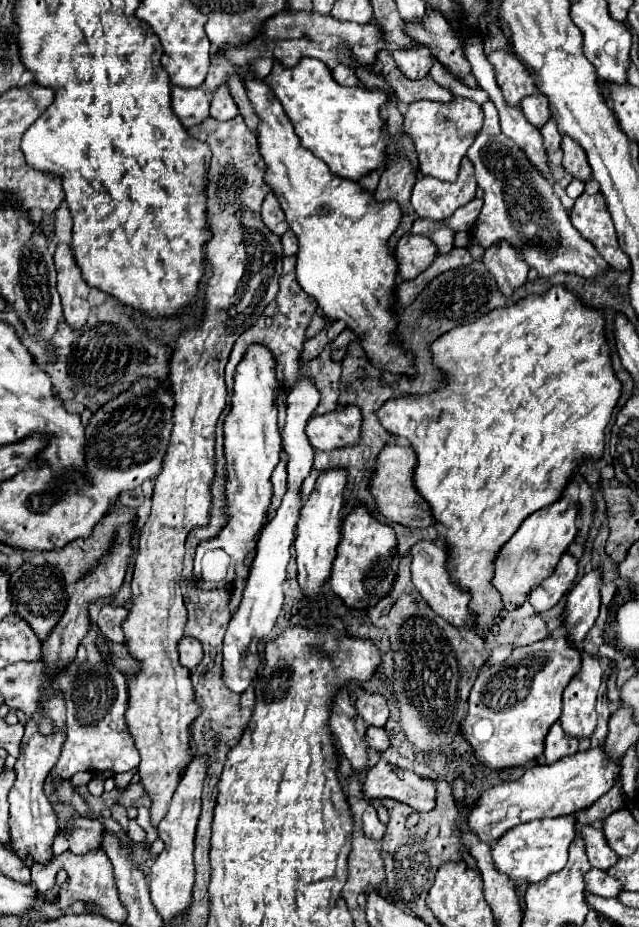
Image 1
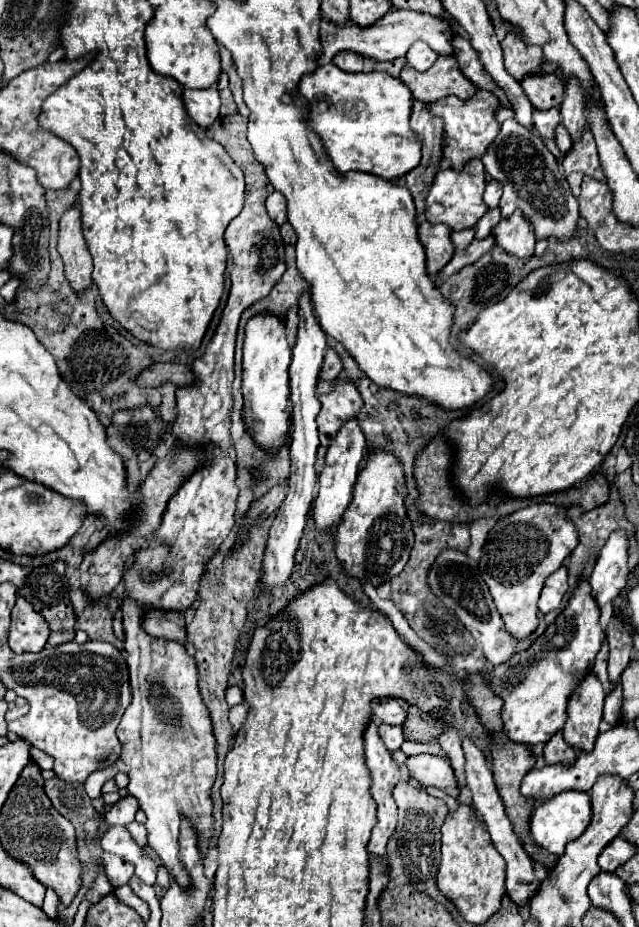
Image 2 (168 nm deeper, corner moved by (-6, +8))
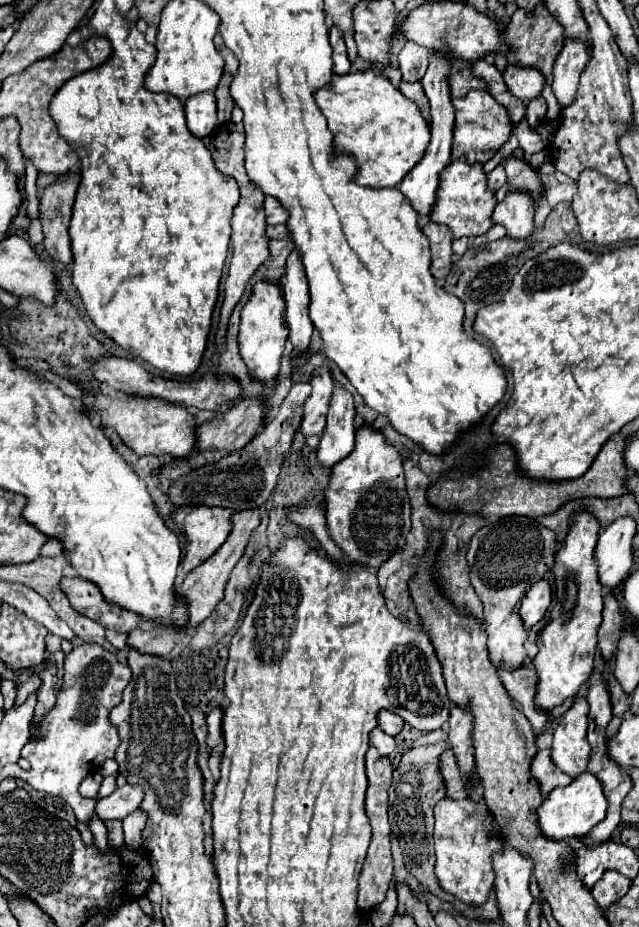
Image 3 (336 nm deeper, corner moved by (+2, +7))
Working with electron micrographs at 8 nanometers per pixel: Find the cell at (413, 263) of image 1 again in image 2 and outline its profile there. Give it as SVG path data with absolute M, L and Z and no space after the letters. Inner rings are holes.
M425 220L419 224L419 238L427 252L427 272L429 276L435 276L441 272L441 268L445 268L455 252L455 246L451 242L451 228Z

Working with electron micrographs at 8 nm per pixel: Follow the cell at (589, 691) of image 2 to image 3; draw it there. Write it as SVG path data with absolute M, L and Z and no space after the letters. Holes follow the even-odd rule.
M585 695L575 697L571 709L563 715L561 723L553 733L551 757L555 765L571 777L577 777L585 771L589 759L589 743L587 743L587 715L589 705Z

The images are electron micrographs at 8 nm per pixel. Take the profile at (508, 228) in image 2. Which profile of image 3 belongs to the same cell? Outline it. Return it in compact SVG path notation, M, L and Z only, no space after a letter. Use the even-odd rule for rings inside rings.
M507 193L507 197L497 203L493 211L493 223L507 229L507 237L525 239L533 233L533 215L535 205L529 197L521 197L521 193Z

